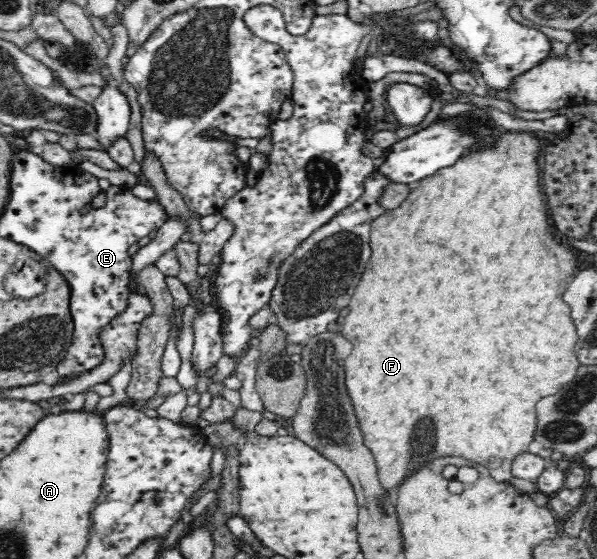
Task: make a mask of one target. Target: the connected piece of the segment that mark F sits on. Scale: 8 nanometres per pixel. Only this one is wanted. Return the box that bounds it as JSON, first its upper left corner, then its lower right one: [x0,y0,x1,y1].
[338,131,580,492]

